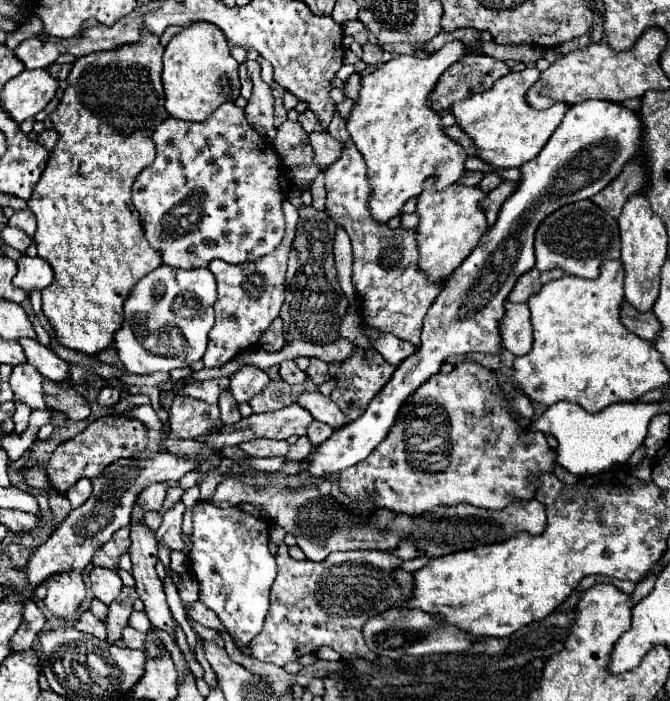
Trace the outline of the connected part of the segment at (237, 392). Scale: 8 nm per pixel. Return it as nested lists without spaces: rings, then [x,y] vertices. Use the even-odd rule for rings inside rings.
[[[244,366],[230,378],[230,392],[238,404],[250,402],[258,392],[266,388],[268,382],[270,378],[264,370],[254,366]]]

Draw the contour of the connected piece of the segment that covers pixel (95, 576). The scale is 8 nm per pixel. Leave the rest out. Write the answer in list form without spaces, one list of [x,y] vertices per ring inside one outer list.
[[[92,568],[88,576],[90,576],[90,584],[92,584],[92,594],[104,604],[112,604],[124,586],[116,570]]]

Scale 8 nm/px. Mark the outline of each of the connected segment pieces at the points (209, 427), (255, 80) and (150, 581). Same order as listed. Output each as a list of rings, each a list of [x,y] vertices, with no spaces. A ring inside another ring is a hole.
[[[174,396],[172,400],[172,408],[170,408],[170,438],[178,438],[178,440],[196,440],[196,438],[204,438],[206,434],[210,434],[214,430],[214,422],[218,420],[220,412],[218,406],[206,404],[204,400],[194,400],[190,396]]]
[[[248,60],[248,74],[252,78],[252,96],[250,102],[246,106],[246,118],[260,136],[264,136],[269,142],[273,142],[277,129],[274,126],[274,98],[272,98],[272,90],[268,84],[262,82],[260,78],[260,64]]]
[[[134,520],[130,522],[130,540],[132,540],[132,546],[130,546],[130,558],[132,558],[132,564],[134,564],[134,578],[136,578],[136,592],[140,596],[140,600],[144,602],[146,606],[146,614],[152,622],[152,626],[168,632],[170,636],[176,634],[176,622],[172,618],[172,612],[166,604],[166,594],[164,594],[164,588],[162,588],[162,580],[158,578],[154,566],[158,562],[158,544],[154,540],[154,532],[142,522],[142,520]]]

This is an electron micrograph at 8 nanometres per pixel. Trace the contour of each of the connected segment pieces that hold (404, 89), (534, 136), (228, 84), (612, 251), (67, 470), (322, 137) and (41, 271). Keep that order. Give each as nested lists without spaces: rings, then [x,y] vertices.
[[[454,40],[424,60],[418,60],[414,54],[396,56],[362,76],[360,98],[354,102],[346,130],[368,166],[372,186],[370,212],[374,220],[388,222],[398,216],[402,206],[422,192],[428,176],[436,176],[436,188],[444,190],[464,174],[468,154],[456,140],[446,136],[440,126],[440,114],[430,104],[430,92],[436,88],[442,72],[466,54],[466,44]]]
[[[526,68],[522,72],[510,72],[500,78],[492,90],[474,94],[452,106],[452,114],[458,120],[458,126],[464,128],[478,146],[478,156],[496,168],[518,168],[532,160],[552,136],[552,132],[562,122],[562,116],[568,112],[568,104],[554,104],[546,110],[536,110],[526,104],[526,92],[530,84],[540,78],[538,68]]]
[[[190,24],[190,28],[182,28],[164,50],[164,96],[166,96],[166,110],[170,116],[190,122],[206,120],[218,106],[224,102],[232,102],[240,96],[240,80],[238,80],[238,62],[232,58],[228,40],[222,36],[222,30],[214,24]]]
[[[580,200],[558,208],[542,220],[536,230],[536,270],[546,272],[562,268],[566,274],[580,278],[596,278],[604,260],[620,258],[618,222],[602,212],[592,200]]]
[[[104,416],[94,420],[84,432],[76,434],[74,438],[58,444],[58,448],[52,452],[50,462],[46,466],[50,484],[56,488],[56,492],[64,494],[68,488],[72,488],[80,478],[94,478],[102,476],[102,472],[120,458],[138,456],[146,450],[148,444],[148,428],[138,422],[120,416]]]
[[[312,132],[310,144],[314,148],[314,162],[328,168],[342,152],[342,144],[330,136],[330,132]]]
[[[22,256],[18,262],[18,274],[14,276],[14,286],[22,288],[26,294],[32,294],[34,290],[44,290],[54,280],[54,272],[50,264],[42,258],[30,258]]]

